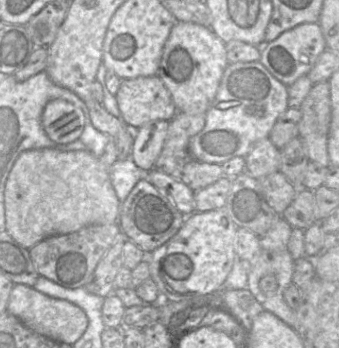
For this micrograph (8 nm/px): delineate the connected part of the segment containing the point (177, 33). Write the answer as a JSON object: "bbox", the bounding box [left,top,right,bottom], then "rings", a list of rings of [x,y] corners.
{"bbox":[157,21,228,115],"rings":[[[177,21],[164,45],[157,75],[170,91],[177,112],[206,115],[228,64],[225,43],[211,28]]]}

